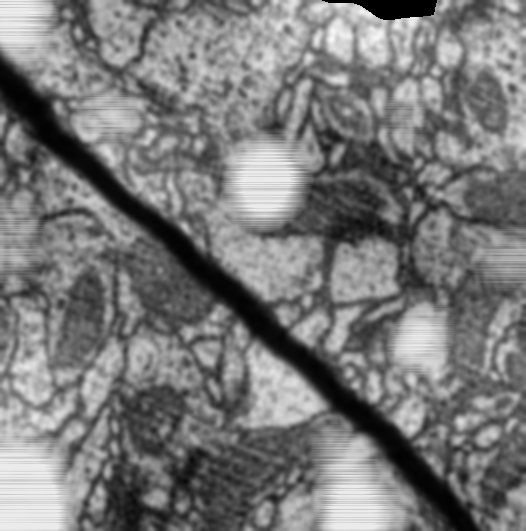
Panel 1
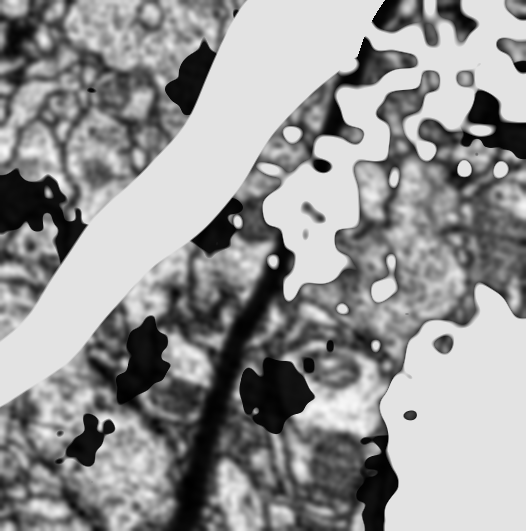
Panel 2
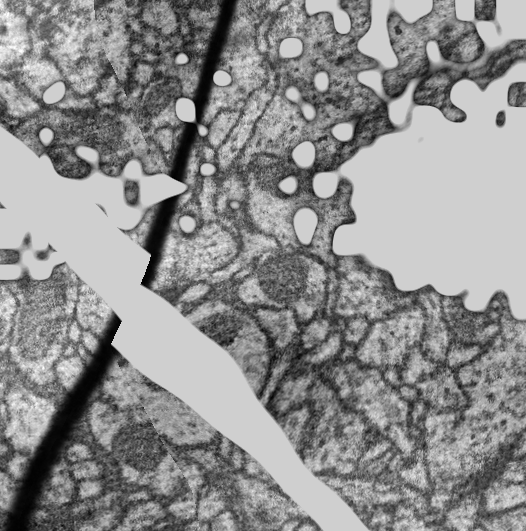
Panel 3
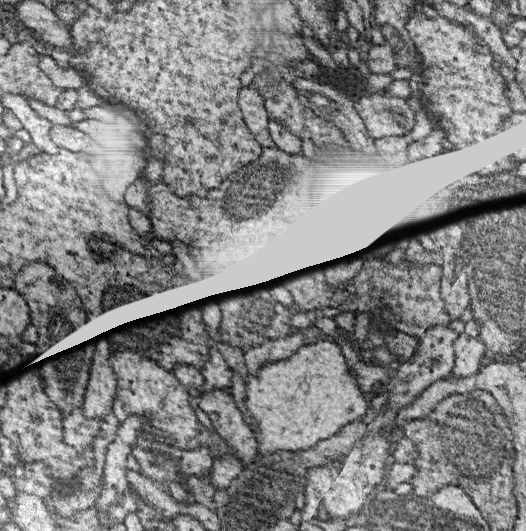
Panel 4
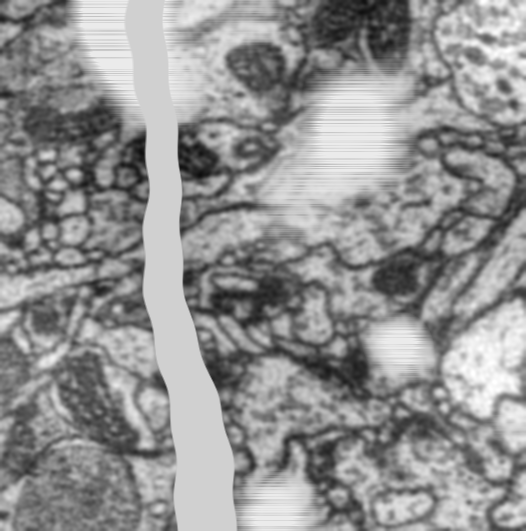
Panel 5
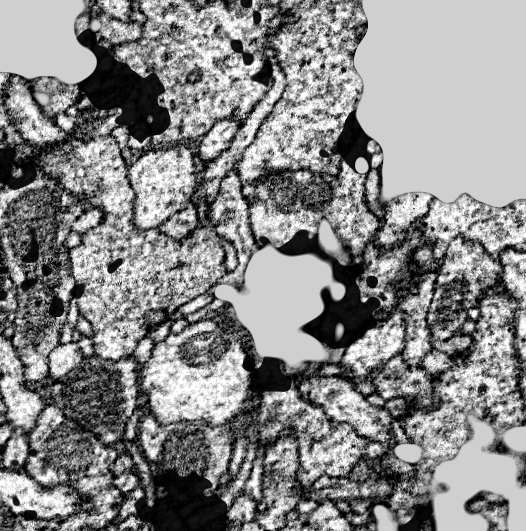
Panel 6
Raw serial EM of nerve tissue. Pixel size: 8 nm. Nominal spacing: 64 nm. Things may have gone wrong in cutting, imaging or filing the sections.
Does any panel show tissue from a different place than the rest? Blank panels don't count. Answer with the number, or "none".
5

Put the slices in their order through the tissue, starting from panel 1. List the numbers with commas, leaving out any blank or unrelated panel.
1, 4, 3, 6, 2

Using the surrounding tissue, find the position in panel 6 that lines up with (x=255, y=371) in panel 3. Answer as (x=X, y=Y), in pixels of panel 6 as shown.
(x=243, y=388)

